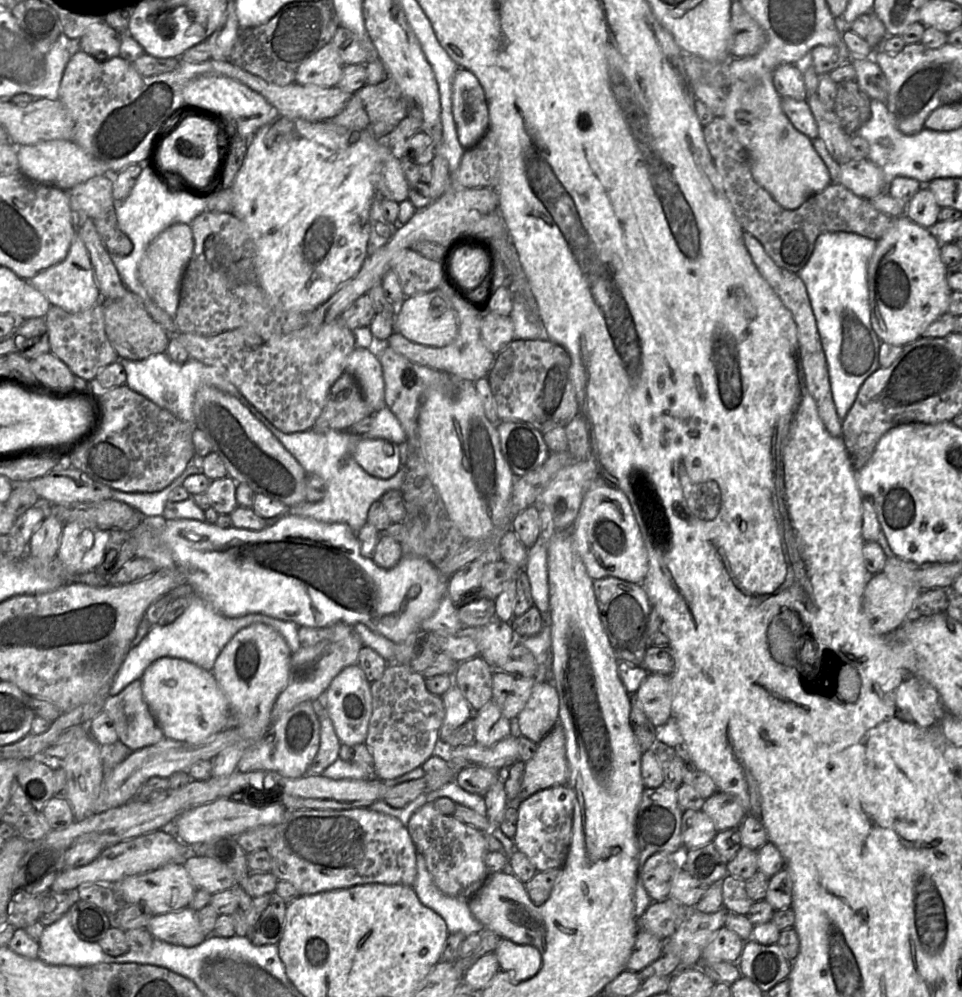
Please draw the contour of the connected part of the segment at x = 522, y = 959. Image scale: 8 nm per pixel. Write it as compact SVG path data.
M501 939L494 953L500 969L506 972L512 981L527 980L541 967L540 952L531 945L520 945Z

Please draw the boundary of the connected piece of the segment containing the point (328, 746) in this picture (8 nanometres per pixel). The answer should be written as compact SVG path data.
M322 699L312 702L320 725L320 745L313 761L304 776L321 775L339 758L341 743L335 733L333 723L325 709Z

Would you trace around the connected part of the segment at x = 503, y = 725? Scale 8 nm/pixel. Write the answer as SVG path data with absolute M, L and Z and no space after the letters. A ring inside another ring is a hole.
M490 700L473 714L475 742L491 747L515 732L514 723L506 718L498 705Z

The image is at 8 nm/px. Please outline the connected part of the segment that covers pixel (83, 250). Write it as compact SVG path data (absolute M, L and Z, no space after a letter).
M77 234L67 256L62 261L39 272L27 281L46 297L50 306L58 306L67 312L85 311L101 300L89 252Z

